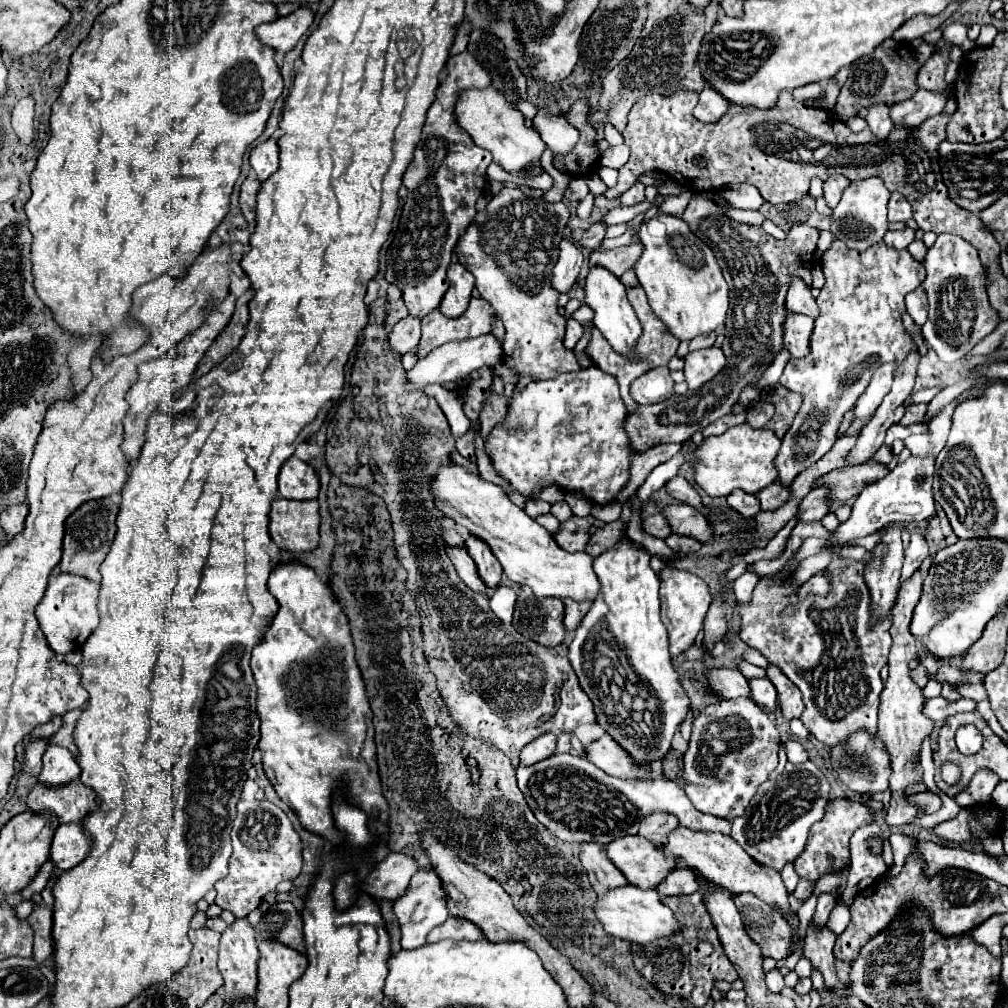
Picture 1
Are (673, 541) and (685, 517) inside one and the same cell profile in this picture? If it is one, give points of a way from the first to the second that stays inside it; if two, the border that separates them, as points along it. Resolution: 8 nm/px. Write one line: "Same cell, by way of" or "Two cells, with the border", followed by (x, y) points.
Two cells, with the border (672, 534), (693, 537), (694, 539), (701, 541), (703, 544)

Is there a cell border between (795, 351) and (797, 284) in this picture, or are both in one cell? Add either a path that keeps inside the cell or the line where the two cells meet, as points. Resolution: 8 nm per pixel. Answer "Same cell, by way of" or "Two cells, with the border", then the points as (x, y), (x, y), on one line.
Two cells, with the border (787, 312), (795, 313), (798, 315), (807, 315), (808, 317), (815, 319)

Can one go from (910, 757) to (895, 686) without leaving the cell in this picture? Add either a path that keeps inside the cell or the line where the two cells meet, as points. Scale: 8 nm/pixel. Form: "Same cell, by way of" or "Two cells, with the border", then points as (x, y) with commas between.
Same cell, by way of (909, 744), (909, 718)

